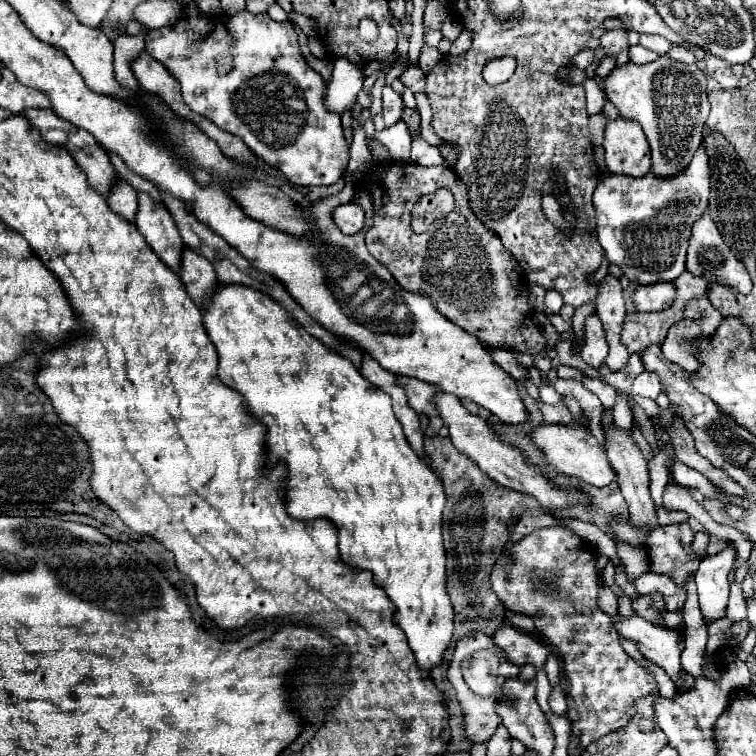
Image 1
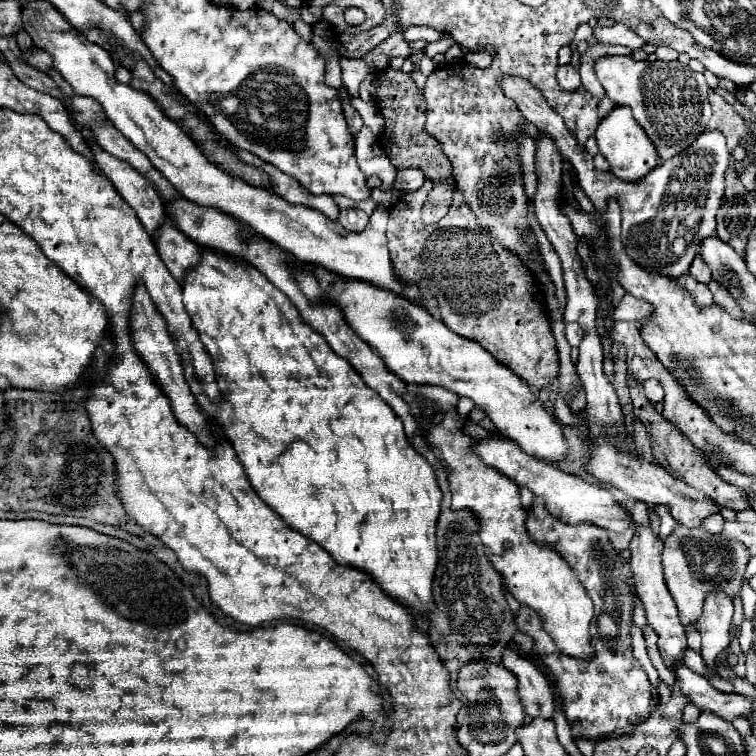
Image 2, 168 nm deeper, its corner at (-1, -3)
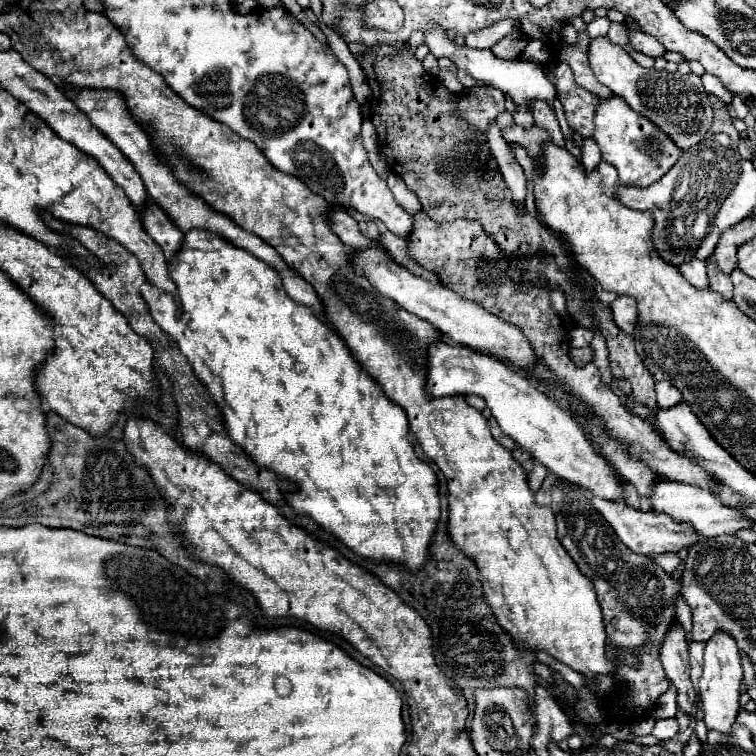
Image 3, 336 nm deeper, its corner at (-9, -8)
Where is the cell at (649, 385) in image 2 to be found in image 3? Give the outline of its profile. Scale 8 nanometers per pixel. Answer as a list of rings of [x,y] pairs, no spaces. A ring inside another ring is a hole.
[[[658,381],[656,383],[656,401],[658,401],[658,407],[668,409],[668,407],[674,407],[676,403],[680,403],[682,395],[670,381]]]

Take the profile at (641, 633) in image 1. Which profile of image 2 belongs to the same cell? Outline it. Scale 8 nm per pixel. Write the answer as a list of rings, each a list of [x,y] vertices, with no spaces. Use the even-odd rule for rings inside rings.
[[[676,662],[672,668],[682,694],[702,710],[710,710],[720,718],[732,722],[736,716],[746,716],[750,720],[752,706],[746,696],[740,694],[724,694],[716,690],[704,676],[692,672],[682,662]]]

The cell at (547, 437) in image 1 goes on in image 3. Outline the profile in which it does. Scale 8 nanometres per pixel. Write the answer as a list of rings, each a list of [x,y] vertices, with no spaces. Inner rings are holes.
[[[662,479],[662,481],[656,483],[654,495],[650,499],[652,499],[652,509],[656,509],[660,513],[666,513],[666,515],[672,515],[672,519],[676,519],[676,521],[690,523],[702,537],[734,535],[736,531],[750,529],[754,525],[754,521],[750,521],[740,509],[734,509],[734,507],[724,505],[708,489],[700,489],[700,487],[692,487],[692,485],[684,485],[684,483]]]

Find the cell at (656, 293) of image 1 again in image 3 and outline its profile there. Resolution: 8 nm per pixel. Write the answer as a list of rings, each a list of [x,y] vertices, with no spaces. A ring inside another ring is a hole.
[[[618,295],[612,305],[612,315],[614,315],[614,323],[624,331],[624,333],[632,333],[636,319],[638,319],[638,309],[636,309],[636,301],[632,297],[626,295]]]

